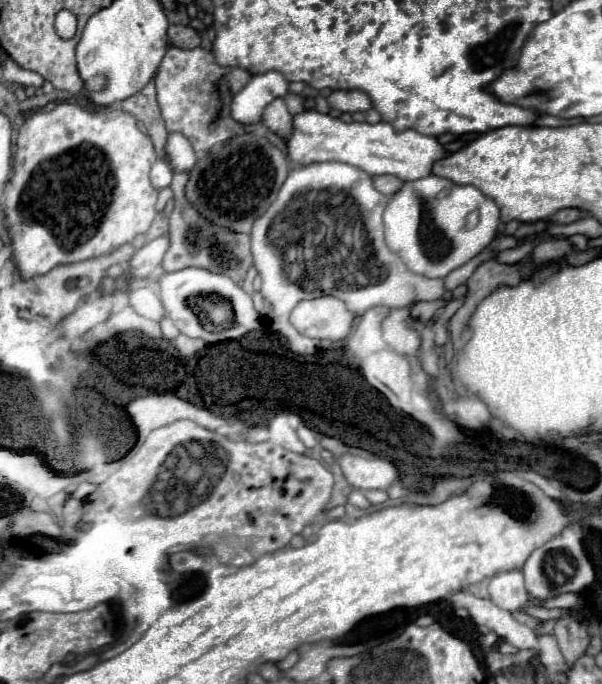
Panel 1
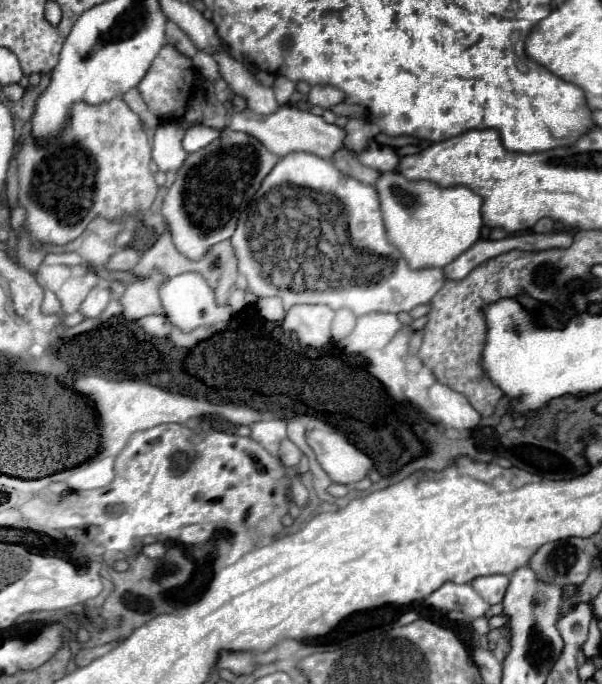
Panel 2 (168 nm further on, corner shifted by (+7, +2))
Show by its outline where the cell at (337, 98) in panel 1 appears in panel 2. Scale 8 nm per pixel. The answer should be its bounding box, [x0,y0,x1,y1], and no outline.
[309,86,345,108]

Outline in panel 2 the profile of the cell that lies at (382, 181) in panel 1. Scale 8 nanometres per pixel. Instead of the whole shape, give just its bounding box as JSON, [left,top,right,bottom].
[333,152,381,186]

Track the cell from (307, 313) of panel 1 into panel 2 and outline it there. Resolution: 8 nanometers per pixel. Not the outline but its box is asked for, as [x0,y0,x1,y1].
[281,304,335,348]

